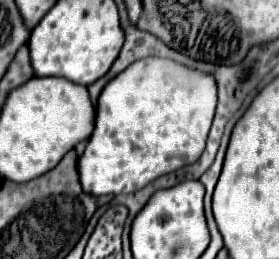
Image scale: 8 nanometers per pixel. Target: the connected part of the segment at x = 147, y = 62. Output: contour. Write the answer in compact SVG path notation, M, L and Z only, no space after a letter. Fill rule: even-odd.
M160 57L136 61L134 65L124 69L124 73L116 75L98 97L94 133L90 135L84 155L78 159L80 185L84 187L84 193L94 197L110 193L132 193L136 189L142 189L160 175L172 173L184 165L194 163L204 151L214 109L216 83L210 75L204 75L200 71L188 69L180 63Z

